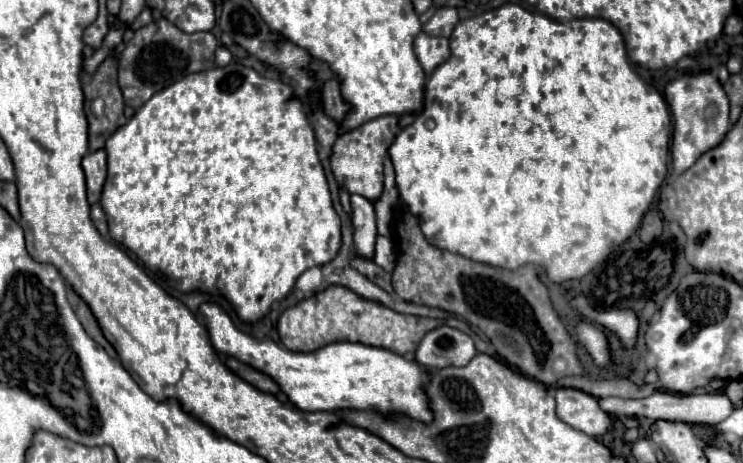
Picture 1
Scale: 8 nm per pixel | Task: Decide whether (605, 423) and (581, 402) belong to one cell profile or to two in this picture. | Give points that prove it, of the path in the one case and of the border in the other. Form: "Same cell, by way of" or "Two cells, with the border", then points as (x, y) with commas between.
Same cell, by way of (595, 410)

